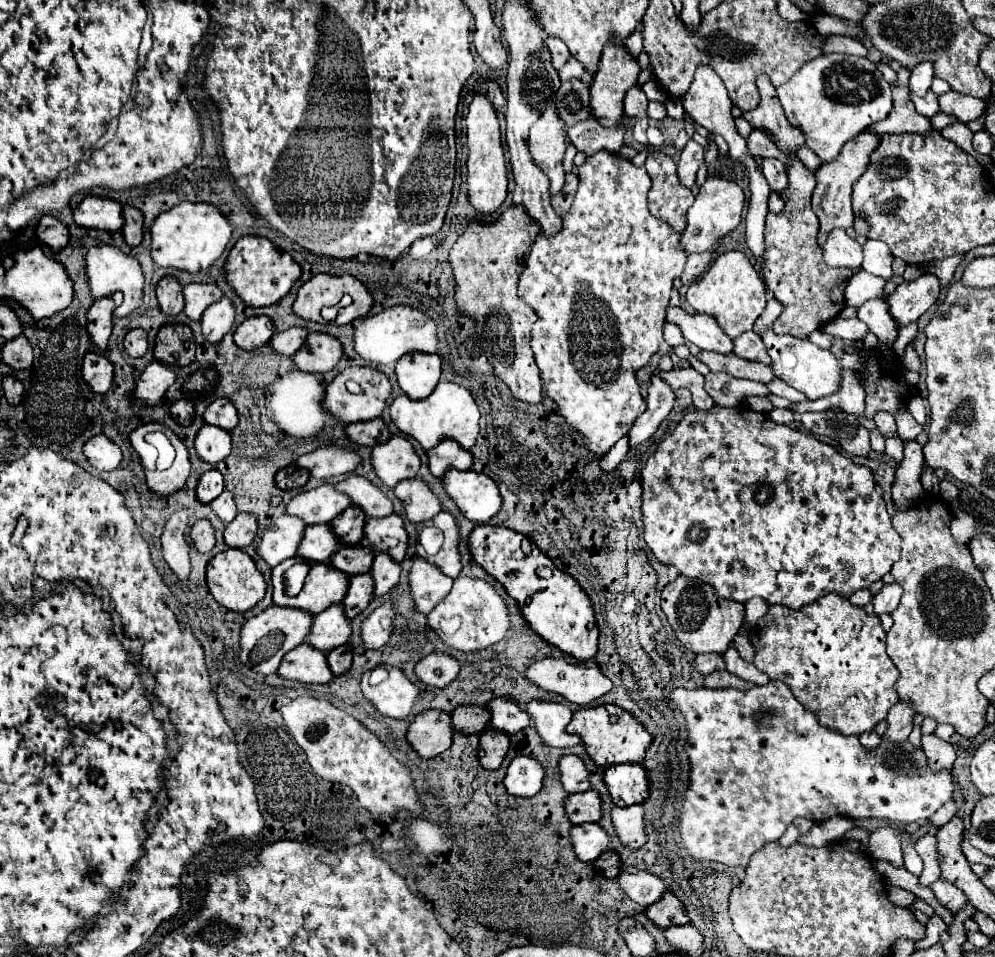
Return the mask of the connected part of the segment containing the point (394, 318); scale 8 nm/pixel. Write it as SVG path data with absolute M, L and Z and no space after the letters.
M394 306L376 316L366 318L354 330L354 350L360 358L372 364L396 364L404 354L436 354L438 352L438 336L436 322L420 310L408 306Z

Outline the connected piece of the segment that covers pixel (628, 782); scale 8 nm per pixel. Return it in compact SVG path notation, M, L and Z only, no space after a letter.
M618 764L618 766L608 766L604 776L602 776L610 800L616 806L632 806L640 804L648 796L648 778L646 770L638 764Z

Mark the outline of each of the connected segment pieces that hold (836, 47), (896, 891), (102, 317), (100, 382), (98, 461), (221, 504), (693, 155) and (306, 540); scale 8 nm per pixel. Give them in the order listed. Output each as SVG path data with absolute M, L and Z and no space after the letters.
M828 36L828 40L822 44L822 54L852 54L852 56L866 56L866 48L862 42L850 38L850 36Z
M890 887L888 891L888 899L901 907L910 907L913 905L914 900L916 900L916 896L912 894L911 892L908 892L907 890L896 888L896 887Z
M114 294L112 298L100 298L90 306L86 314L86 320L88 320L86 328L88 328L90 342L100 350L106 350L106 342L112 332L112 310L120 302L122 302L122 294Z
M88 352L82 362L82 378L94 394L106 394L112 386L114 366L108 358L96 352Z
M98 434L84 444L84 456L98 470L116 470L122 460L120 448L104 434Z
M222 492L216 500L210 502L210 506L212 506L212 510L218 514L218 518L220 518L224 524L232 522L234 516L236 516L236 512L238 512L238 510L236 510L236 504L234 504L232 492Z
M690 140L690 142L686 144L686 148L682 150L680 162L678 162L678 178L680 178L682 186L686 186L686 188L692 188L692 186L694 186L694 182L696 182L696 172L698 172L698 168L700 168L702 160L704 160L704 150L702 150L702 146L700 146L698 142Z
M328 524L306 526L296 556L304 562L328 562L338 546L340 542Z

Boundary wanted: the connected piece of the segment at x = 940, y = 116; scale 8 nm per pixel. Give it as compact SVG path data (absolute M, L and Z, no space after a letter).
M938 112L932 120L930 120L930 124L932 124L932 130L942 130L942 128L946 128L948 124L952 124L952 122L956 122L956 118L952 118L952 116L948 116L948 114L944 114L944 112Z

